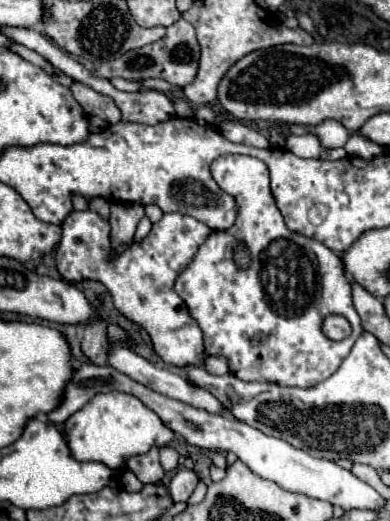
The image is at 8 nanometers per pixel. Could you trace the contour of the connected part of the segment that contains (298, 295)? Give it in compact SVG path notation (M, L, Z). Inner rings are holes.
M226 154L212 162L212 176L222 190L236 196L236 224L224 232L214 232L200 246L194 262L176 280L178 296L186 302L190 316L198 320L204 332L204 352L208 356L224 356L230 364L230 372L246 382L264 380L282 386L314 388L338 370L342 360L350 354L350 348L354 346L356 338L362 334L360 318L352 304L352 288L344 274L342 260L322 242L286 230L284 218L276 208L270 192L268 168L262 160L242 154ZM236 240L242 240L252 254L252 264L248 270L240 270L234 266L232 252ZM328 314L346 316L346 320L352 326L350 338L334 342L324 336L322 320Z

